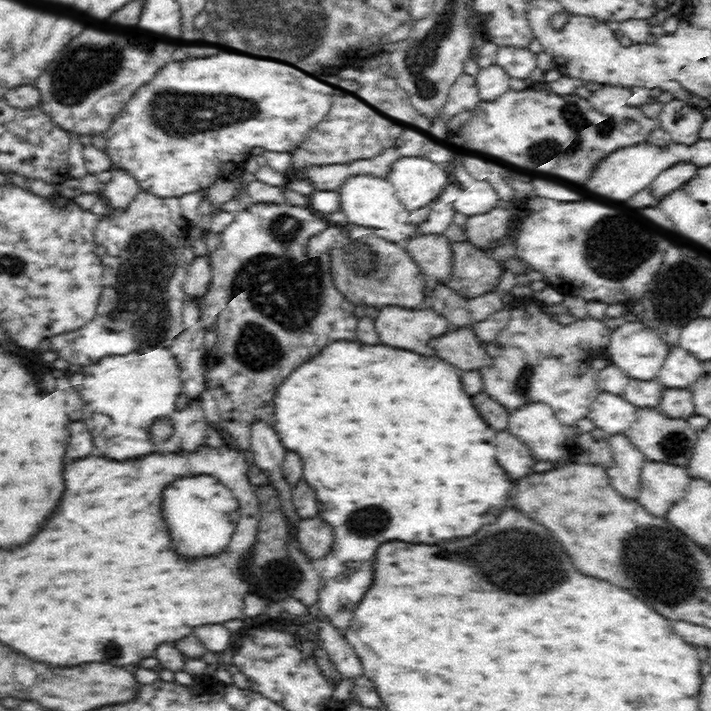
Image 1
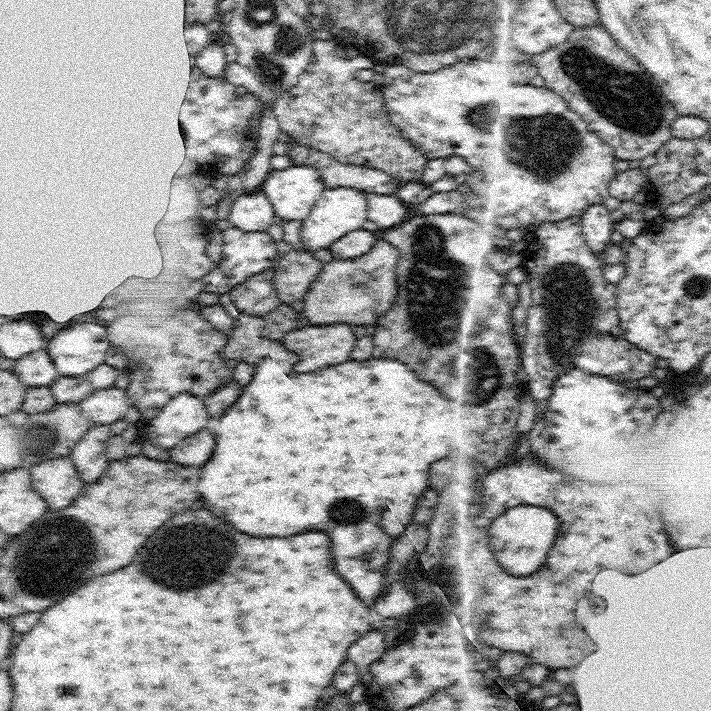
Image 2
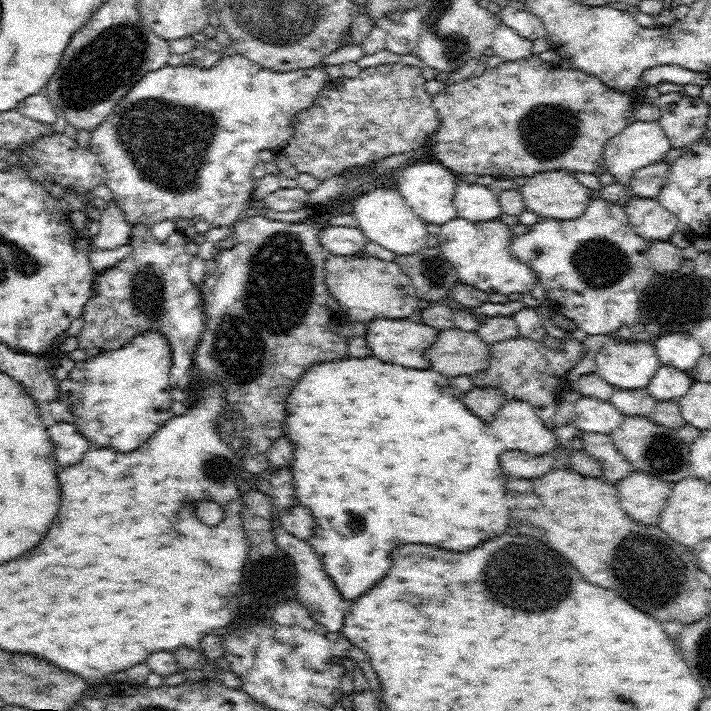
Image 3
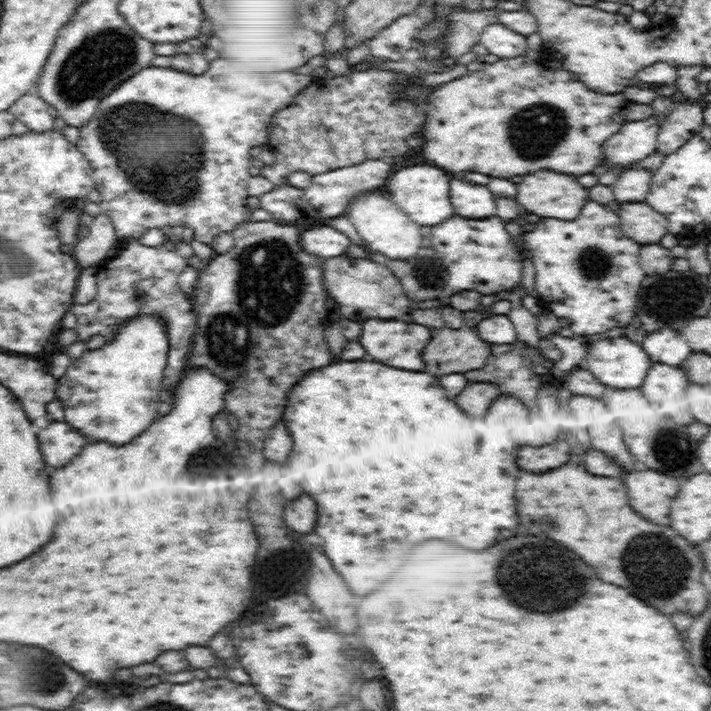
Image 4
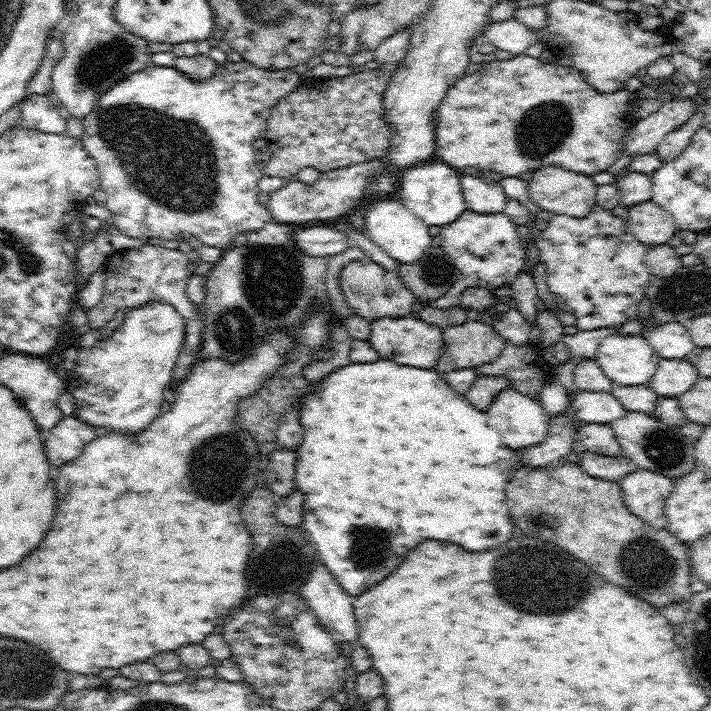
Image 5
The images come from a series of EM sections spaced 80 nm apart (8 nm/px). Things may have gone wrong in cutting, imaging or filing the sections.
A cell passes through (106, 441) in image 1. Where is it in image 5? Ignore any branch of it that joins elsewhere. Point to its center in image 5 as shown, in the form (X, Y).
(140, 358)

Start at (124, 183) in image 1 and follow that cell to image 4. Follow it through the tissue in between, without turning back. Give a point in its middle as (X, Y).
(102, 237)

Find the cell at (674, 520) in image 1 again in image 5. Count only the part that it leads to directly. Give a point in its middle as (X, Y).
(700, 505)

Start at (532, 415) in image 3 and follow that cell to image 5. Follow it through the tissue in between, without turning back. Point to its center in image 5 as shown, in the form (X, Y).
(521, 421)

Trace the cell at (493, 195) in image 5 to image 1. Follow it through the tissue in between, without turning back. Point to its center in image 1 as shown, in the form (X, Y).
(474, 196)

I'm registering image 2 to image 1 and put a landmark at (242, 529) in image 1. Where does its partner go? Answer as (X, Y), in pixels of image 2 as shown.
(486, 557)

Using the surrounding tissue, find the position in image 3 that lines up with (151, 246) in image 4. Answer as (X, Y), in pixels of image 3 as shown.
(159, 245)

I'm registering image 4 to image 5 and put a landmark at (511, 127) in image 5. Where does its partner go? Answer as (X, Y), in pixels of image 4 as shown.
(503, 128)

